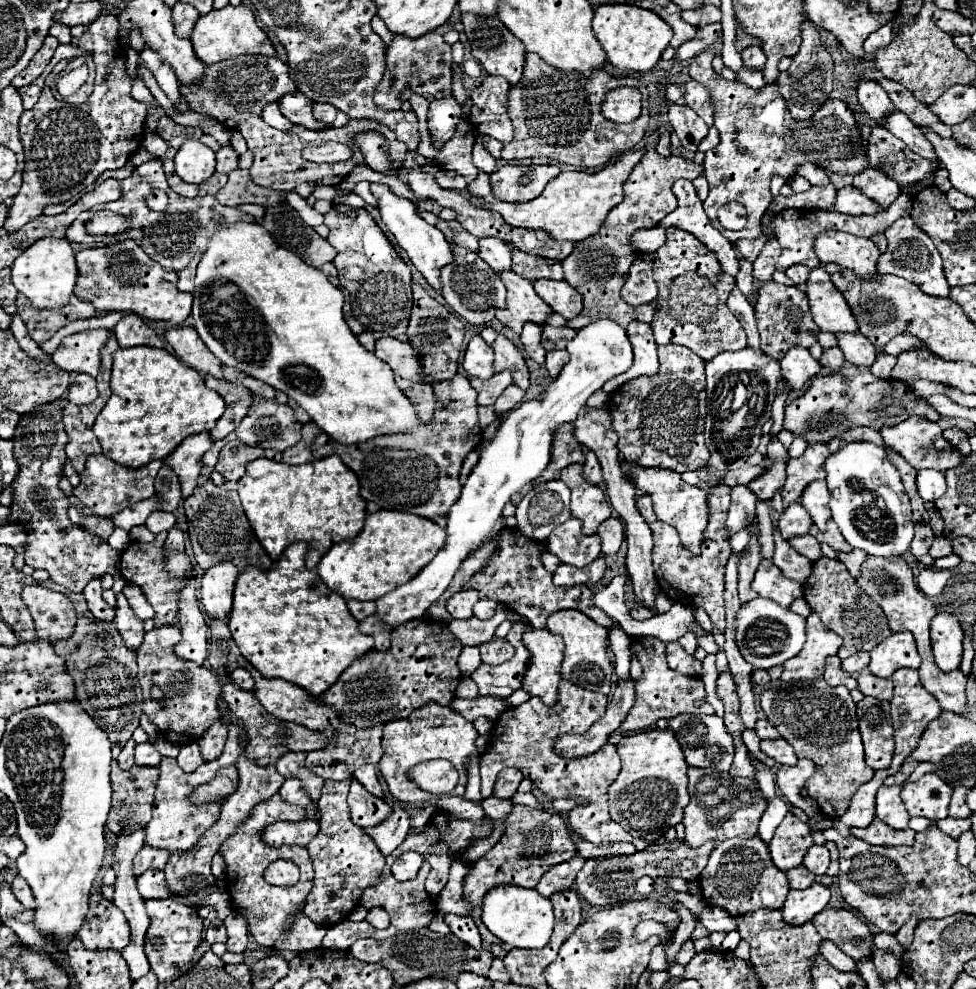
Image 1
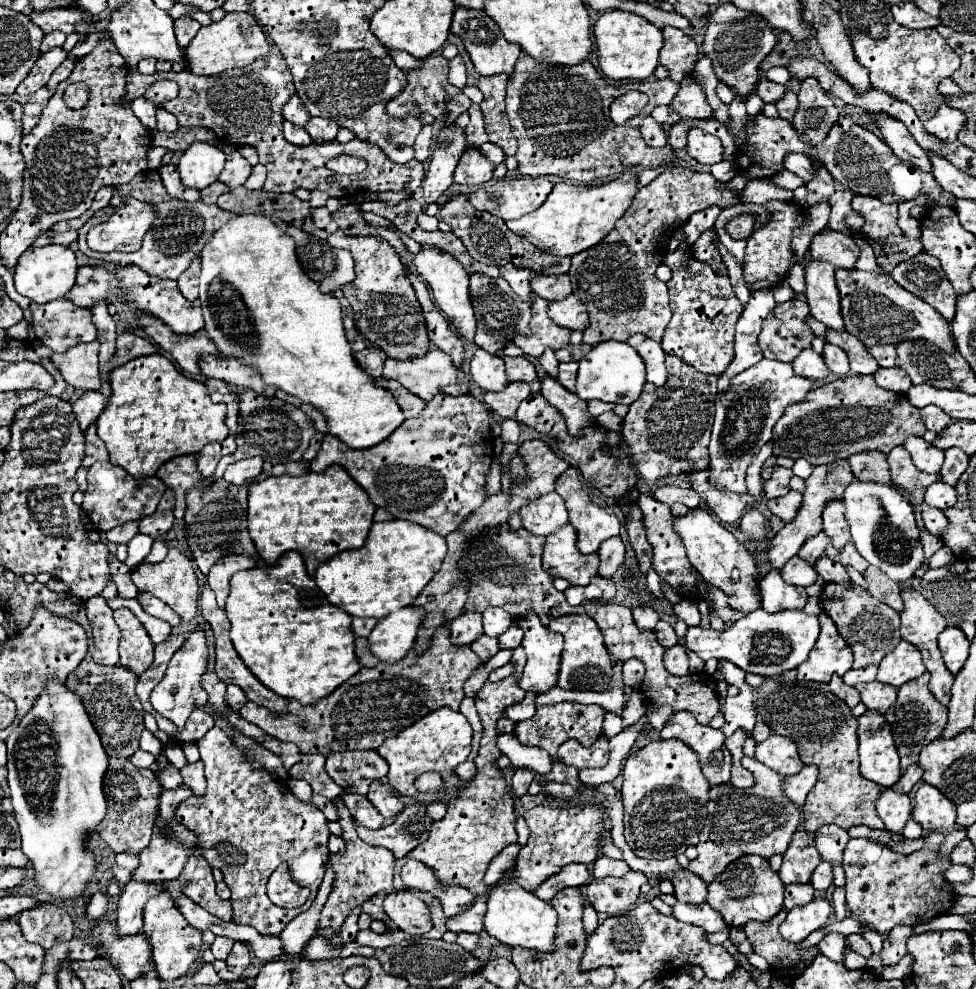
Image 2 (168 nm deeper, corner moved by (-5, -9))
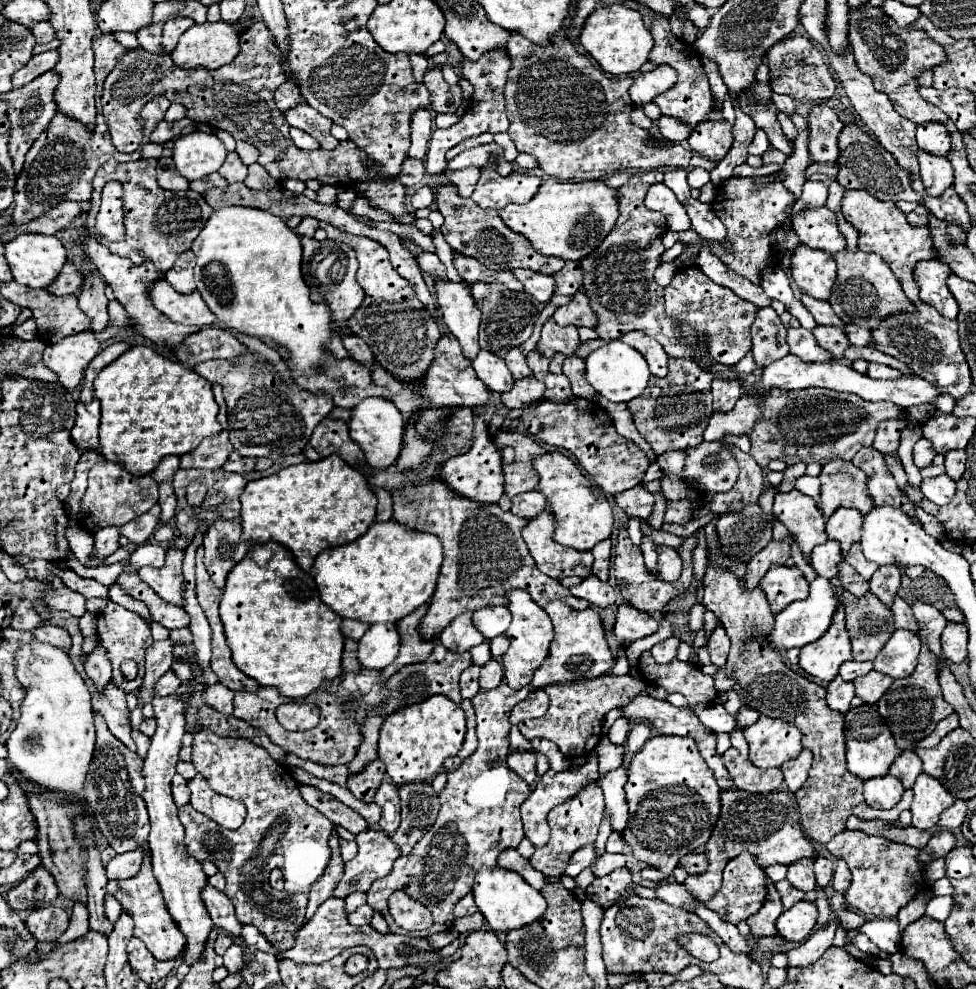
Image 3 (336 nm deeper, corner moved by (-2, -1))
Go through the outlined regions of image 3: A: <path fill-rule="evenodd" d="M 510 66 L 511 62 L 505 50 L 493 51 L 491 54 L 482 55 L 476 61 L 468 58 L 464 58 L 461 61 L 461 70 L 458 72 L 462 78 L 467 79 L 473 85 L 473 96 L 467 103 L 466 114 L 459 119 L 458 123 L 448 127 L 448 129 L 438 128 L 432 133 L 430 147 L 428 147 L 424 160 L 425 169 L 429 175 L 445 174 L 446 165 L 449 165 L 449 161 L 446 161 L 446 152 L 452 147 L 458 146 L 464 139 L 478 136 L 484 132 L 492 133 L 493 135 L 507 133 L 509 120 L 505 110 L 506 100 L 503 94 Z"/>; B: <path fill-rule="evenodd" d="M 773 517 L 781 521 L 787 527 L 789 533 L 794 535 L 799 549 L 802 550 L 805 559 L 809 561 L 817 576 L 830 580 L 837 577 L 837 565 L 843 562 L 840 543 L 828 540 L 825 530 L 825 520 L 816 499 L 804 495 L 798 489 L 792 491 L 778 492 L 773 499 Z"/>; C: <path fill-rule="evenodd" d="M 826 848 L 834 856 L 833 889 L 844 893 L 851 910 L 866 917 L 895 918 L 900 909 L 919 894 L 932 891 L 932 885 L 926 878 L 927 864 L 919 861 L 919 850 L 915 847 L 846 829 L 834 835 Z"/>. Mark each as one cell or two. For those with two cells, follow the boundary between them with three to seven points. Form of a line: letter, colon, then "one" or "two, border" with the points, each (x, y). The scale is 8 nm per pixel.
A: one
B: two, border (827, 540), (815, 546), (808, 553), (808, 560)
C: two, border (834, 857), (840, 857), (847, 865), (850, 873), (850, 880), (845, 888), (845, 892)

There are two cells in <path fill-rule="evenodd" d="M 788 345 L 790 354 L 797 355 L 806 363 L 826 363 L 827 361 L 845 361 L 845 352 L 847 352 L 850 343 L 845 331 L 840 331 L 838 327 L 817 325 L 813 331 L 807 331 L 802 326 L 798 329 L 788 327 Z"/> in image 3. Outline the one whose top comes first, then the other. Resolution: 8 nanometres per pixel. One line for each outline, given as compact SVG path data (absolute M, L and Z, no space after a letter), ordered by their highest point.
M817 325L812 334L818 345L833 355L833 360L845 361L845 352L851 345L845 331L841 332L838 327Z
M802 326L798 329L788 327L788 345L790 354L797 355L806 363L826 363L833 360L833 355L818 345L812 331L807 331Z

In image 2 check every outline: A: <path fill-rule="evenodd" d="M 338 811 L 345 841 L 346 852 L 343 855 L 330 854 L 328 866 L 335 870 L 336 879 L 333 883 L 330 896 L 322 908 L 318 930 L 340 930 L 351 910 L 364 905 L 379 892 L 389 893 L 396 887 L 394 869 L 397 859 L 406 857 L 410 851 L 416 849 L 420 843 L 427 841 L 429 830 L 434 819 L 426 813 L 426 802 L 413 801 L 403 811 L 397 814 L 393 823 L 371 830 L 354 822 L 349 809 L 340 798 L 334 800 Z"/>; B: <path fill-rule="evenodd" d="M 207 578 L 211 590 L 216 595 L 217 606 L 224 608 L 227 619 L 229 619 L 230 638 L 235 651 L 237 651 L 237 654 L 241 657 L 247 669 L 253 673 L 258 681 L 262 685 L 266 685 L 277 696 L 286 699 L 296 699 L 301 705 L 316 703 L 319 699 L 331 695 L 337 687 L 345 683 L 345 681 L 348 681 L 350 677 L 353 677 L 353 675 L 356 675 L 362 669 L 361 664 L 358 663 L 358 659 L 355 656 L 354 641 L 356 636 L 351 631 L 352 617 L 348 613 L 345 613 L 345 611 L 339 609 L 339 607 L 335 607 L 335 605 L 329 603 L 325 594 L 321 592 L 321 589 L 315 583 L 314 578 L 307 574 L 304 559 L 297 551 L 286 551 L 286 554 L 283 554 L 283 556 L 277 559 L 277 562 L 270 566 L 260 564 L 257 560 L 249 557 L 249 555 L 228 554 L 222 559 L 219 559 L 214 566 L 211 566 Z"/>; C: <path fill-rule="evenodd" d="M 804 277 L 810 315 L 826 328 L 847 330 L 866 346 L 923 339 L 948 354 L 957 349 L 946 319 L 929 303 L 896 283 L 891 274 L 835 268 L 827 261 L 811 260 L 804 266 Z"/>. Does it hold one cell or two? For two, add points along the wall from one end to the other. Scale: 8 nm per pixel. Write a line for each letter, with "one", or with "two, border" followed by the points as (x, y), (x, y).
A: two, border (354, 822), (353, 826), (356, 833), (365, 842), (376, 846), (384, 846), (395, 859)
B: two, border (259, 564), (239, 570), (229, 580), (229, 590), (224, 608)
C: two, border (836, 268), (835, 284), (841, 306), (840, 314), (845, 329)

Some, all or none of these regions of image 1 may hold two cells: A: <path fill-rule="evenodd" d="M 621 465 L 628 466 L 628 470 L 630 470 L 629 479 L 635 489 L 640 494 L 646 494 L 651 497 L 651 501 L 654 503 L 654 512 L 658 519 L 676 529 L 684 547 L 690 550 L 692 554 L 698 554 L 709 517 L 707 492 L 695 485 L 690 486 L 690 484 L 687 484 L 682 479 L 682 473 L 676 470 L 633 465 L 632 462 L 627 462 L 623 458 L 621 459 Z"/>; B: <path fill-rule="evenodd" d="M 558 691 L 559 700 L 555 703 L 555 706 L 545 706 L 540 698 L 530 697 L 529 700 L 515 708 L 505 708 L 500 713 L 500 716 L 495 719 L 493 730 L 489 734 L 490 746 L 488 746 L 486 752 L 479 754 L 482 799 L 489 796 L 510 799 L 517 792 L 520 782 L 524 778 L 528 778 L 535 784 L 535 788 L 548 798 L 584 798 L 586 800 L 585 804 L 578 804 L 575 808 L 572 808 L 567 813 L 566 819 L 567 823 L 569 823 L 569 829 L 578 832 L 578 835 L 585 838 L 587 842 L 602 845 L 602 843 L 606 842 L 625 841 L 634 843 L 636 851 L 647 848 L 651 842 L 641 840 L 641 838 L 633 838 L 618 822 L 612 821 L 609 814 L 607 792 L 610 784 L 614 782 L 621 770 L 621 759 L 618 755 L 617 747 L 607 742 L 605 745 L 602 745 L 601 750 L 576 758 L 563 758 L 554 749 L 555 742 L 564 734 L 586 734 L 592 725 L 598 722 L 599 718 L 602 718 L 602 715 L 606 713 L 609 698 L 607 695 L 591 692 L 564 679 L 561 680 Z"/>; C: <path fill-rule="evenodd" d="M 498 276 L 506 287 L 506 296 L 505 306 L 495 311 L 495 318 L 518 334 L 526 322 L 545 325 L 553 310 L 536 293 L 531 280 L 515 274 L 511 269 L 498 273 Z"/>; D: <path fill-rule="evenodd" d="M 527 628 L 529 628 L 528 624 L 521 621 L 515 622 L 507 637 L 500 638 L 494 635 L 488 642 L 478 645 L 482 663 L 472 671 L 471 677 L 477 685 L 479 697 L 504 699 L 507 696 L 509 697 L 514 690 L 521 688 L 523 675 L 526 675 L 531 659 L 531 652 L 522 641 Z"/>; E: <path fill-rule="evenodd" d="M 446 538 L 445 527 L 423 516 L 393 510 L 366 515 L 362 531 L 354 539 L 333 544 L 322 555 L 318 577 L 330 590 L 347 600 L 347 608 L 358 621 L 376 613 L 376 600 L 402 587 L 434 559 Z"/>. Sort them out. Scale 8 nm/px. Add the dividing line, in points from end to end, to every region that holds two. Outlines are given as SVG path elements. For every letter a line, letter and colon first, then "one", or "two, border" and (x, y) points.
A: one
B: two, border (524, 777), (517, 767), (506, 766), (494, 780), (492, 795)
C: one
D: two, border (507, 637), (507, 641), (513, 647), (513, 656), (497, 664), (482, 662)
E: two, border (347, 601), (351, 598), (374, 601)

